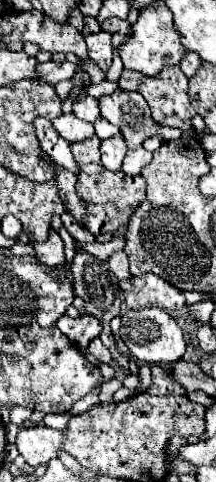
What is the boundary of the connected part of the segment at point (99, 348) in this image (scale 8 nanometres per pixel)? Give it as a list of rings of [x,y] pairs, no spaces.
[[[93,339],[93,341],[91,341],[89,351],[93,353],[93,357],[97,357],[97,361],[101,361],[101,363],[111,363],[111,353],[109,353],[109,349],[107,349],[99,339]]]

